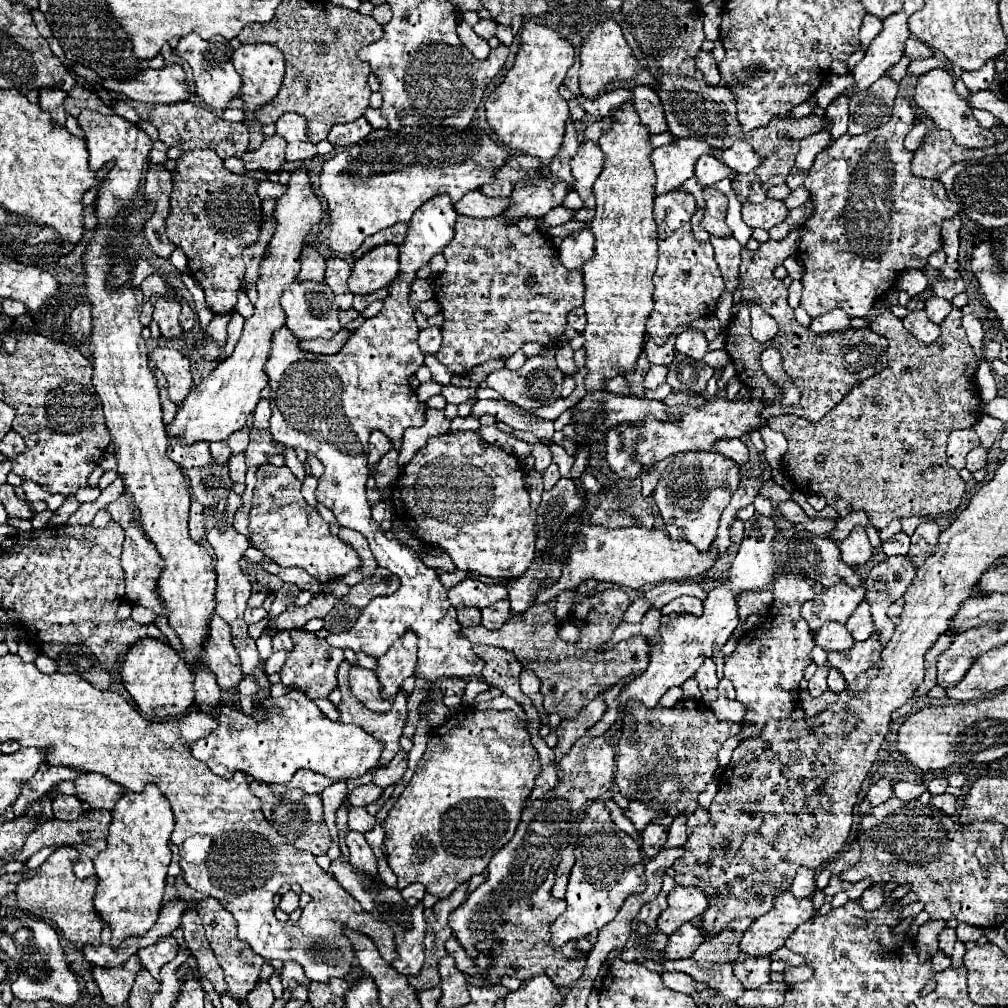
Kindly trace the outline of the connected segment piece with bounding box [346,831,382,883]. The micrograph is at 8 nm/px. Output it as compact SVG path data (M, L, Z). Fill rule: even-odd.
M348 831L346 833L346 845L350 849L350 863L364 875L374 877L376 883L382 883L378 877L378 863L376 857L370 849L370 845L366 843L364 835L358 831Z

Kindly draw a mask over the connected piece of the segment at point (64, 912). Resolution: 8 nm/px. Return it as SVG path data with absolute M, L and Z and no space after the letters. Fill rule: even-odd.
M60 847L56 849L46 863L36 871L34 877L22 879L16 887L16 899L18 899L18 909L28 911L36 915L42 921L52 921L60 933L78 945L98 945L100 943L100 931L102 931L102 921L94 911L92 897L98 885L96 877L88 879L78 879L74 877L72 867L77 861L78 853L72 847Z

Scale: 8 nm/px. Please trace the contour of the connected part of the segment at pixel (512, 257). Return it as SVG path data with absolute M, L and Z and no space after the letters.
M458 215L454 239L444 247L446 271L434 281L434 297L442 307L442 347L436 359L448 367L452 375L466 375L472 367L490 361L506 359L524 343L534 341L550 347L566 329L566 317L572 309L584 303L584 283L578 271L566 271L556 257L556 247L542 231L522 235L516 225L506 225L502 217L472 219Z

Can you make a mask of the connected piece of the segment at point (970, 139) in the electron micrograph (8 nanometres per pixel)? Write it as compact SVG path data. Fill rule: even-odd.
M932 69L932 71L924 73L924 75L920 75L914 93L916 93L914 101L916 101L918 109L924 115L928 115L936 123L938 129L950 131L954 135L956 143L960 143L964 147L990 147L990 145L996 145L994 133L990 129L980 127L980 123L972 115L972 107L956 93L954 81L948 75L948 71L944 71L944 69Z

